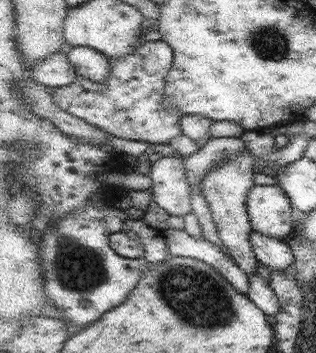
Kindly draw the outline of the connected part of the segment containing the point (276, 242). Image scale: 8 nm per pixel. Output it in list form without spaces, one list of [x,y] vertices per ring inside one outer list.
[[[254,230],[251,241],[258,259],[271,270],[284,271],[295,268],[295,253],[286,240]]]

